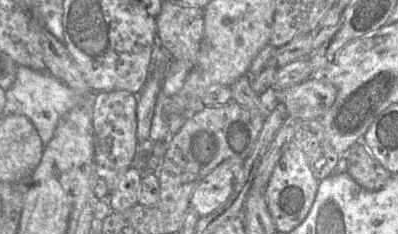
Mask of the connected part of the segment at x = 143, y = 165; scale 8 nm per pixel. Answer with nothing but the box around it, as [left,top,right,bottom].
[130,137,171,177]

